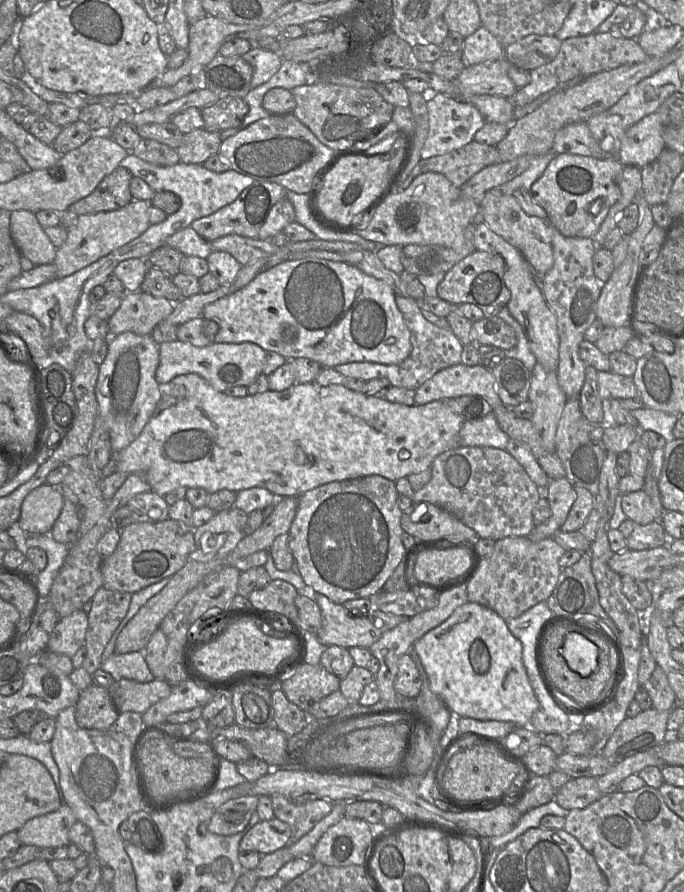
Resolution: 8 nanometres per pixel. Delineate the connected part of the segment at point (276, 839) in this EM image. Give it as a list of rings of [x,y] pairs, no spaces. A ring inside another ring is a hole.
[[[277,819],[261,820],[241,839],[240,849],[256,851],[261,855],[272,853],[291,842],[291,830],[288,824]]]

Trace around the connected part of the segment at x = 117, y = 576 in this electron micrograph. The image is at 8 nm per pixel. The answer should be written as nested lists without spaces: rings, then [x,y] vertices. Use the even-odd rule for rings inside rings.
[[[170,518],[136,522],[121,528],[117,547],[102,561],[103,586],[110,590],[134,593],[170,578],[185,565],[190,553],[196,549],[194,528]]]

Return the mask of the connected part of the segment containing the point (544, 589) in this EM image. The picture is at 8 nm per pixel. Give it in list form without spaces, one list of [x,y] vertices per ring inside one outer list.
[[[505,537],[497,540],[492,553],[483,557],[477,573],[466,584],[469,602],[490,608],[503,619],[519,617],[532,606],[545,602],[551,595],[561,571],[558,560],[565,552],[552,537],[538,542],[531,541],[528,537]]]

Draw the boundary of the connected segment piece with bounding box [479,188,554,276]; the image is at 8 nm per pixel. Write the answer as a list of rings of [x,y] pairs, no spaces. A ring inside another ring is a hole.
[[[501,188],[485,192],[480,201],[481,221],[509,244],[517,248],[537,275],[548,272],[554,262],[552,250],[552,225],[544,219],[524,212],[513,195],[504,194]]]

